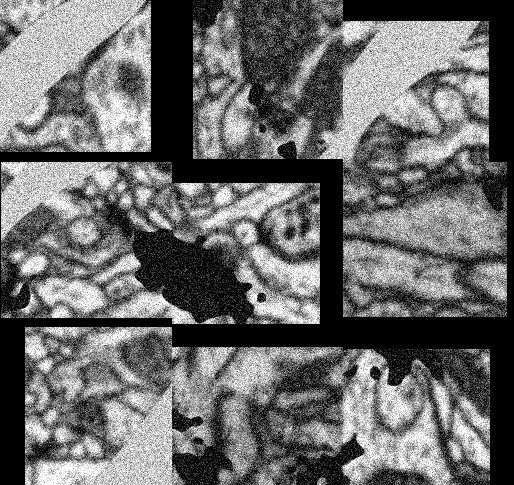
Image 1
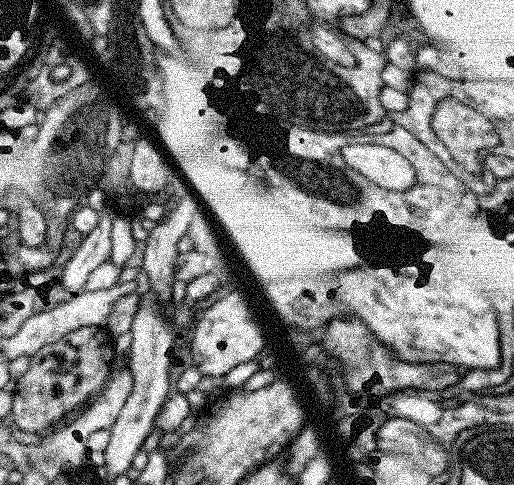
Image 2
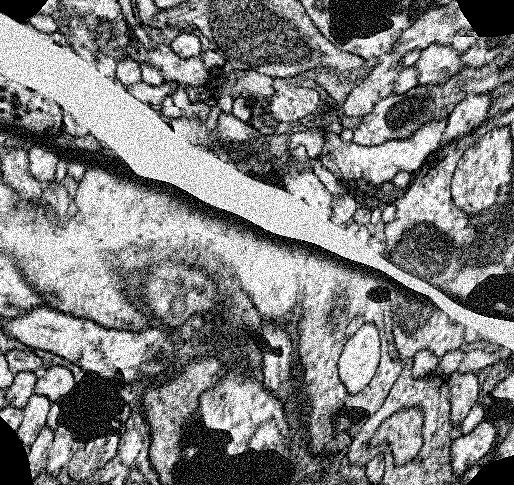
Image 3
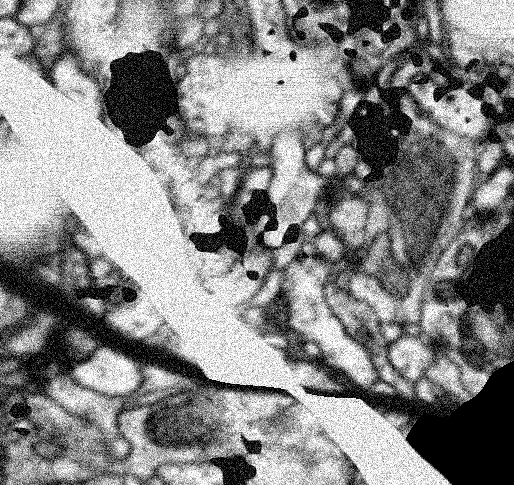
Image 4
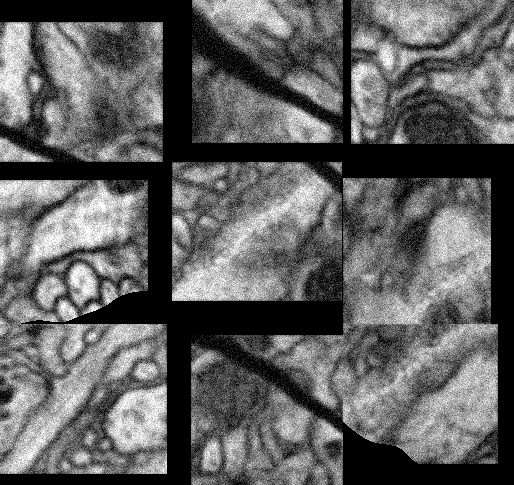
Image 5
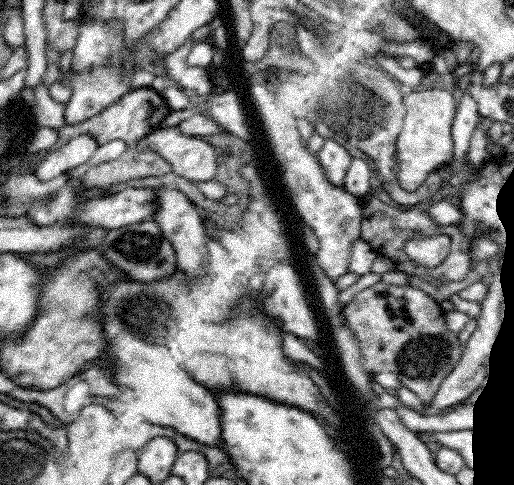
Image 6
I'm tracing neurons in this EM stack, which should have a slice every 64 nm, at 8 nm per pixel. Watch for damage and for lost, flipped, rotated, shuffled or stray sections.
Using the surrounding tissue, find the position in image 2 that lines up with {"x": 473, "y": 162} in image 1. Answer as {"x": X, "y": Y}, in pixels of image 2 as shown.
{"x": 174, "y": 411}

